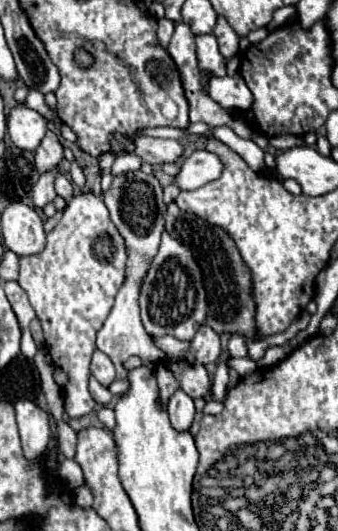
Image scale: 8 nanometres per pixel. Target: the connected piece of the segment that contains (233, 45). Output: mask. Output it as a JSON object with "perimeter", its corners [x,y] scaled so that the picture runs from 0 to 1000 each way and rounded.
{"perimeter":[[[657,30],[645,34],[627,64],[645,72],[645,90],[663,109],[686,109],[704,102],[704,68]]]}

